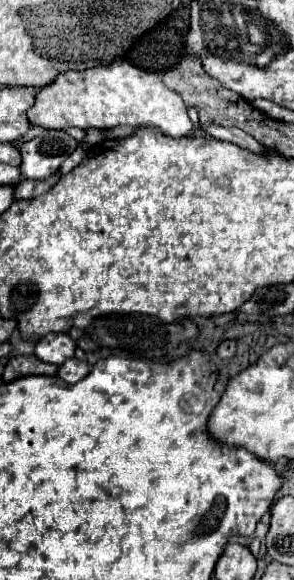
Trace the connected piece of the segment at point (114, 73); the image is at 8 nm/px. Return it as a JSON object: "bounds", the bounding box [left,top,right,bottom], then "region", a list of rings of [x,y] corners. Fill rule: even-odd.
{"bounds":[27,60,263,153],"region":[[[116,60],[108,65],[93,67],[87,71],[67,71],[61,73],[51,85],[39,89],[35,97],[35,105],[27,111],[27,117],[33,125],[41,125],[47,129],[65,129],[65,127],[79,127],[79,129],[111,129],[117,125],[155,125],[165,135],[171,137],[185,137],[193,135],[195,129],[201,129],[205,135],[231,141],[239,147],[251,149],[259,153],[263,145],[259,145],[251,135],[243,133],[237,127],[219,127],[219,125],[193,125],[183,99],[167,89],[161,77],[154,72],[143,69],[125,60]]]}

